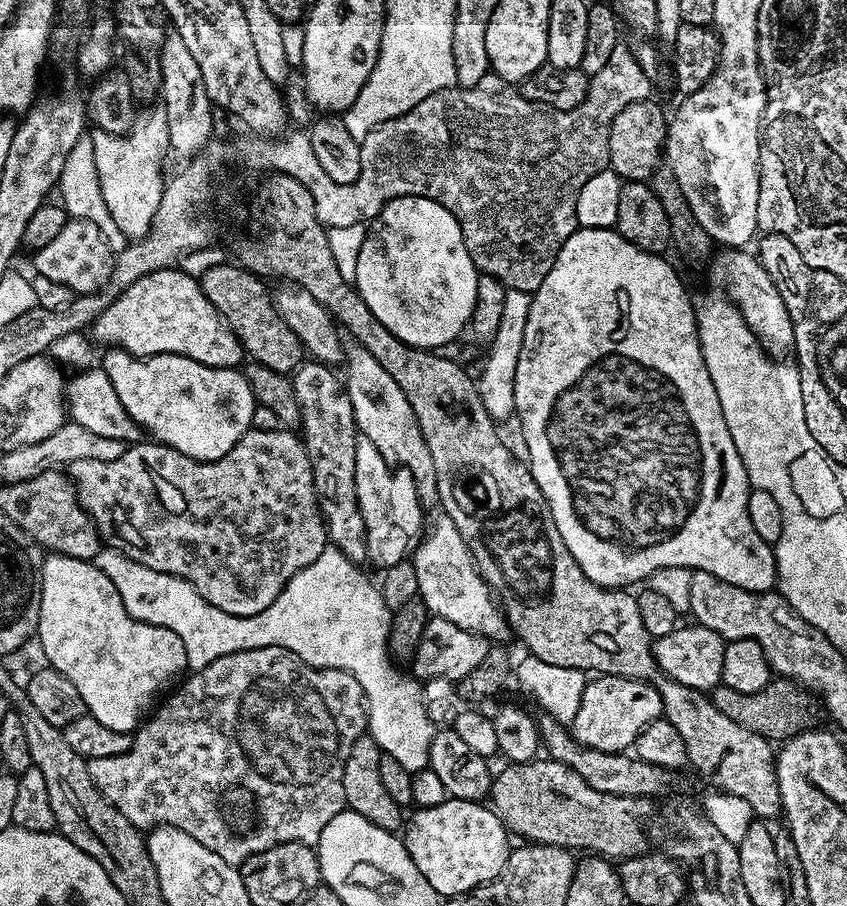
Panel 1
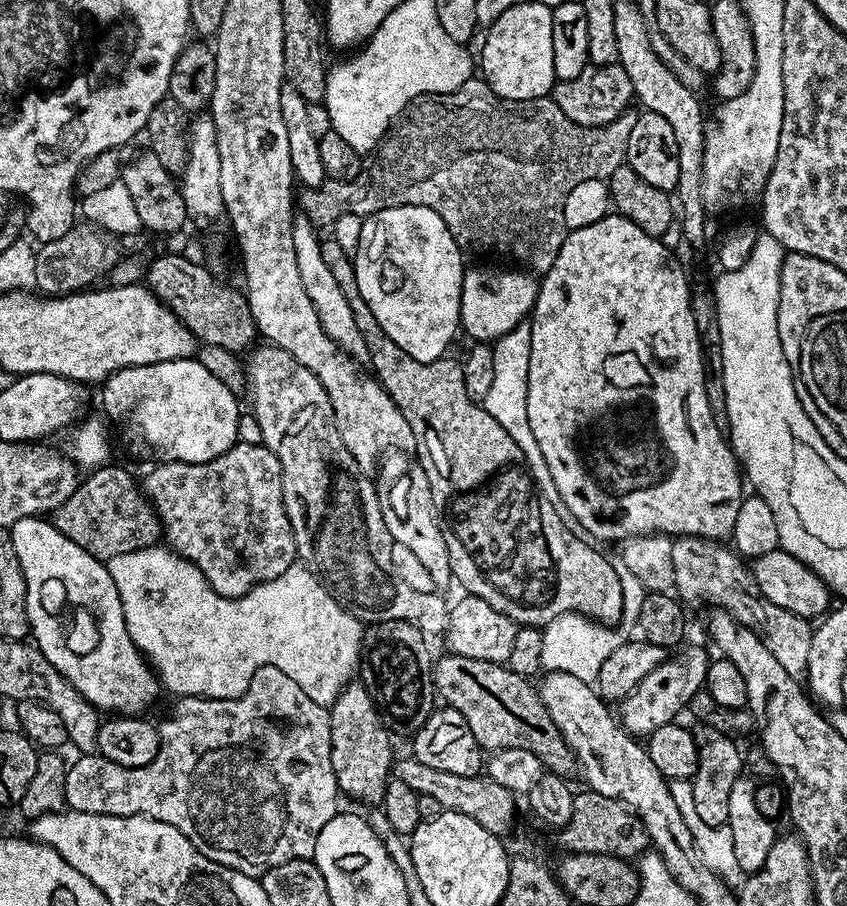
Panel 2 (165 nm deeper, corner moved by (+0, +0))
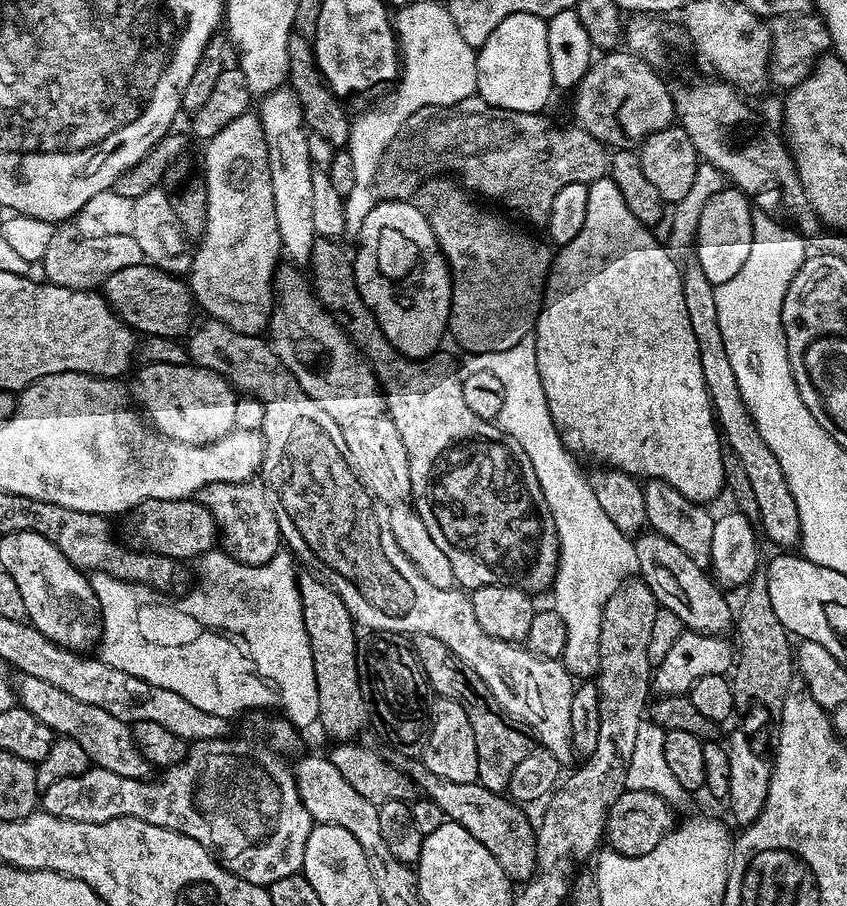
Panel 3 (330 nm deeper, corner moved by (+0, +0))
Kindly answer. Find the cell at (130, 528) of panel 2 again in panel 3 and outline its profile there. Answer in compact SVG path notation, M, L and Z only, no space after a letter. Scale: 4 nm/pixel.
M199 499L147 500L127 513L128 528L141 549L168 556L173 562L195 561L203 552L211 552L218 544L218 529L210 510Z

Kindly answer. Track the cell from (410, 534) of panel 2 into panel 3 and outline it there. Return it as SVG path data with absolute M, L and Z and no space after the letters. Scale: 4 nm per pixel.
M386 414L378 416L360 416L357 420L347 421L343 425L346 438L344 455L354 474L364 483L373 497L380 496L387 502L404 502L411 497L410 462L406 458L406 446L398 434L398 426Z

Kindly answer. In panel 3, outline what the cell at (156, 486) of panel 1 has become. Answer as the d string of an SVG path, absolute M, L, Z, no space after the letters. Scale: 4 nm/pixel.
M255 479L242 482L218 482L203 488L198 493L198 499L201 504L204 504L206 510L210 510L218 529L219 543L222 545L223 551L233 559L250 566L262 566L266 562L270 562L270 558L274 558L276 552L281 551L282 537L278 518L274 514L271 499L263 483L257 482Z

